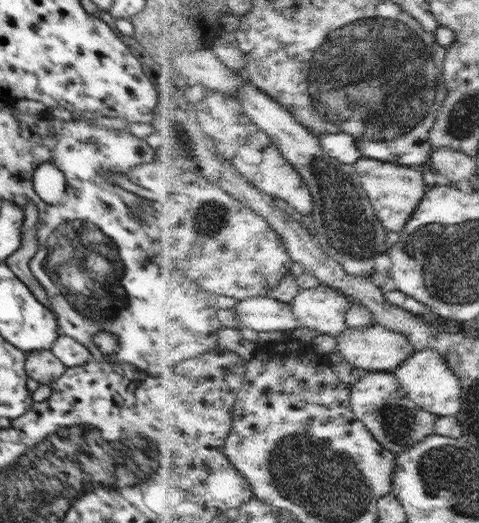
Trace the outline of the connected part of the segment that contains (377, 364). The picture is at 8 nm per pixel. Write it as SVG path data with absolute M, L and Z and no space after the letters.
M375 323L372 327L349 327L338 340L338 349L345 358L359 368L370 371L395 372L417 351L417 347L407 335L394 331L385 325Z

